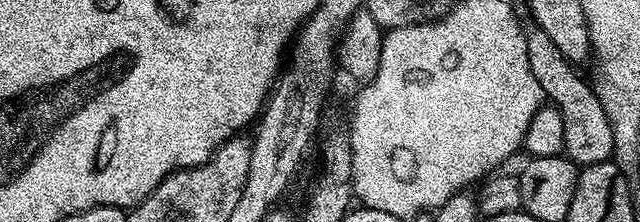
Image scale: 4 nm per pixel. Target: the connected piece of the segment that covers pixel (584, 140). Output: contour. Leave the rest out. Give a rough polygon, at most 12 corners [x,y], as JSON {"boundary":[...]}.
{"boundary":[[542,29],[524,33],[530,70],[560,112],[563,155],[612,160],[595,87]]}

